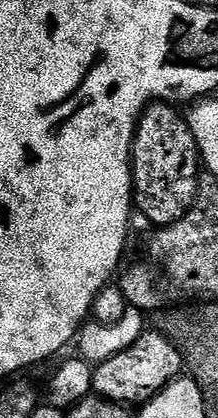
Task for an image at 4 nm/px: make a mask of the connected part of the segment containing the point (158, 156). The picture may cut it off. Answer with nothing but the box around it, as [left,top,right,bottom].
[131,102,201,227]

